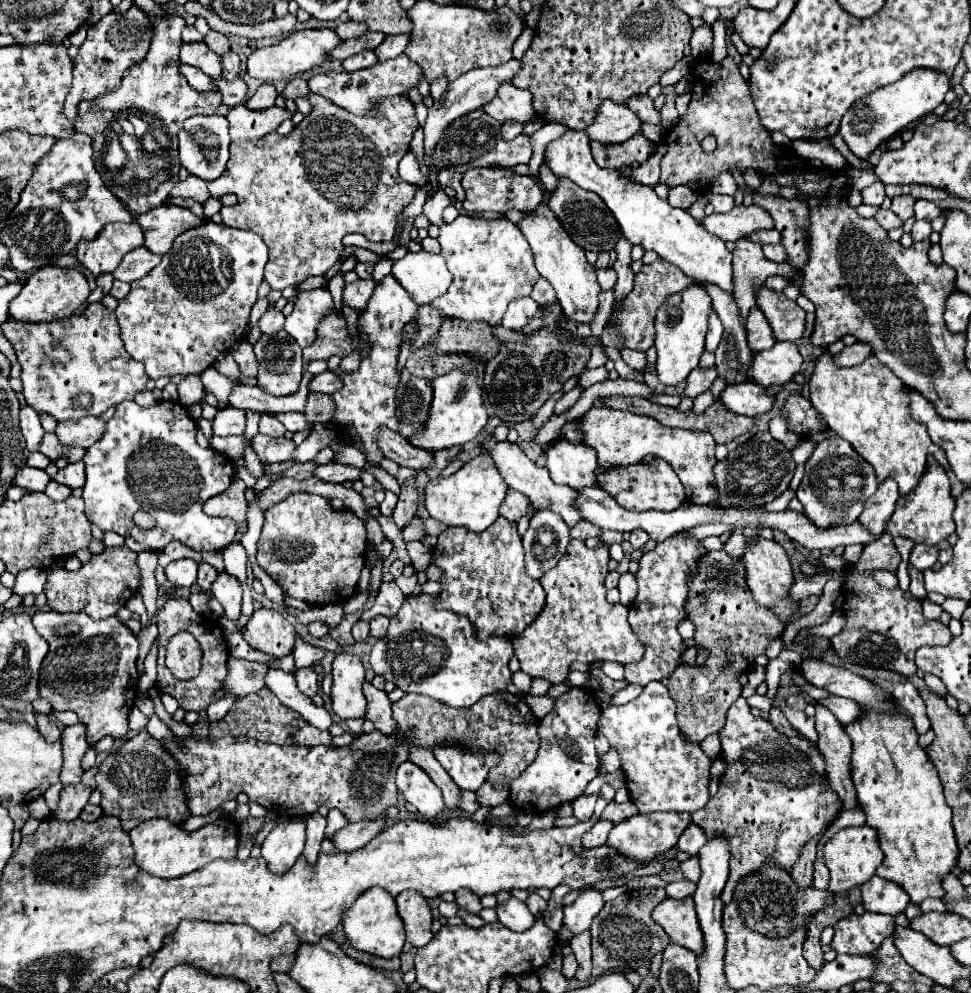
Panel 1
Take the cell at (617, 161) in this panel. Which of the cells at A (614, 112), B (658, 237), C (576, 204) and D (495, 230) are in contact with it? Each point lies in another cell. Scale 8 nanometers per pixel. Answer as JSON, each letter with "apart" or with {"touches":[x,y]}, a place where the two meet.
{"A":{"touches":[614,143]},"B":{"touches":[599,165]},"C":"apart","D":"apart"}

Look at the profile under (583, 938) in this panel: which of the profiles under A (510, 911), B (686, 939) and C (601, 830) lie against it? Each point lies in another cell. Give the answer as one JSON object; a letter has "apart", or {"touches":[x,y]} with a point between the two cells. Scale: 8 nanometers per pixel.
{"A":"apart","B":"apart","C":"apart"}

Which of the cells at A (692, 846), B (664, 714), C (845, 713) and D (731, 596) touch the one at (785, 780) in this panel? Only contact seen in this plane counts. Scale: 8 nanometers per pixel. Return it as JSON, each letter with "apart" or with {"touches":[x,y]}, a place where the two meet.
{"A":{"touches":[700,829]},"B":{"touches":[703,807]},"C":"apart","D":{"touches":[727,711]}}

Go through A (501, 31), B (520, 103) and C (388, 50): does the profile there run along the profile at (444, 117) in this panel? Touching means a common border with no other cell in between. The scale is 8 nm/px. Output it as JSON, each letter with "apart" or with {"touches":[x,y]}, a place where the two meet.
{"A":{"touches":[481,67]},"B":{"touches":[496,92]},"C":"apart"}

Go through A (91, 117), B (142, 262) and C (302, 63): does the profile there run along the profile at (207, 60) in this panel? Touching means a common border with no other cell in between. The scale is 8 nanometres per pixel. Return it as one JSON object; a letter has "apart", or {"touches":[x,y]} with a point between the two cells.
{"A":{"touches":[178,53]},"B":"apart","C":"apart"}

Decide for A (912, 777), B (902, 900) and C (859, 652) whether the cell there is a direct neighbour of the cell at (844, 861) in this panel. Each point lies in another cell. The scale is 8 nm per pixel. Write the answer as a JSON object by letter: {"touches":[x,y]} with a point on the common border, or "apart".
{"A":{"touches":[878,845]},"B":{"touches":[868,880]},"C":"apart"}

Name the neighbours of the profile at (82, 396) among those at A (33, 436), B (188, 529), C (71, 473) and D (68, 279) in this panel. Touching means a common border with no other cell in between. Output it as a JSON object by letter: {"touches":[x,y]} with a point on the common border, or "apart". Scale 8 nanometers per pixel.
{"A":{"touches":[33,409]},"B":{"touches":[123,401]},"C":"apart","D":{"touches":[40,322]}}

